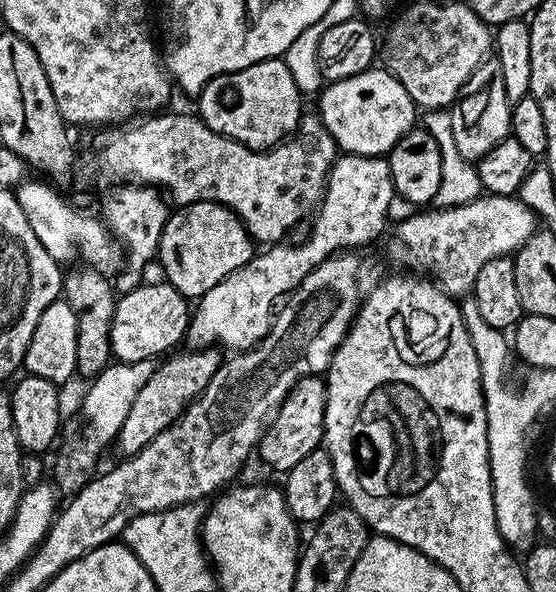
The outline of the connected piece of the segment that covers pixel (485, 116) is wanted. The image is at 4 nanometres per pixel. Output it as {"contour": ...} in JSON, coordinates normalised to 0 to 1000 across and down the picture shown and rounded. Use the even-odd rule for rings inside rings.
{"contour":[[[878,98],[851,118],[851,125],[836,139],[826,167],[811,177],[808,188],[813,199],[813,233],[820,240],[820,253],[829,264],[849,274],[858,274],[894,240],[919,228],[921,177],[908,159],[908,139],[901,133],[901,105],[896,98]]]}

